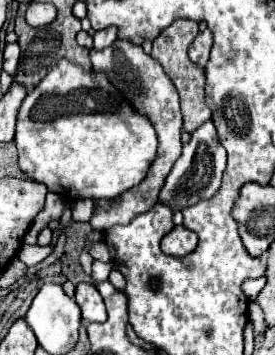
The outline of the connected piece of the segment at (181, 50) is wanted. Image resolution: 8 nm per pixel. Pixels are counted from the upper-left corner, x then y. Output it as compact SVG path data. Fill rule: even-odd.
M178 19L154 39L154 47L152 47L152 57L164 67L166 75L172 79L172 83L178 89L182 115L184 115L184 131L188 131L188 133L196 131L196 127L202 125L212 115L206 101L204 101L204 81L206 81L204 69L194 67L194 63L190 63L190 59L188 59L188 47L196 35L198 35L198 23L196 21Z

